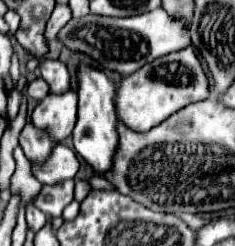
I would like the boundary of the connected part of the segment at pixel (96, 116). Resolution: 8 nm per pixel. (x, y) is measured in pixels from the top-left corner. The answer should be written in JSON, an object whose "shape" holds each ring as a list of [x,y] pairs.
{"shape":[[[78,66],[78,122],[72,132],[74,150],[92,166],[96,176],[104,176],[112,168],[112,154],[118,146],[116,108],[114,108],[114,82],[94,66]]]}

